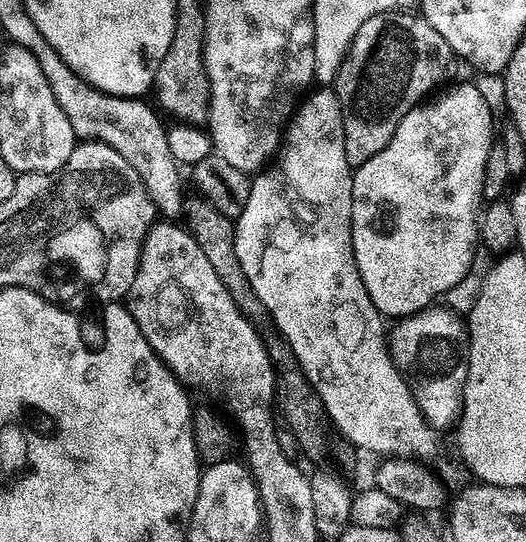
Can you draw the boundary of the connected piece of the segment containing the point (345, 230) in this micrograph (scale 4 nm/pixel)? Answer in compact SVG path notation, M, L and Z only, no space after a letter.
M322 86L319 92L311 91L297 105L296 111L290 118L289 124L284 129L284 139L280 145L280 151L276 159L265 170L253 177L248 202L238 217L234 226L234 245L236 246L236 258L260 302L267 310L269 319L274 319L274 324L279 335L288 342L292 354L298 360L298 366L308 378L308 382L314 388L314 393L322 399L322 405L326 408L326 414L331 425L334 424L347 436L345 438L354 448L363 452L379 452L379 457L409 457L428 458L434 452L435 429L430 427L422 416L422 411L416 406L412 398L410 388L406 385L406 379L398 373L394 359L390 356L388 347L388 332L382 323L384 317L376 310L368 290L358 273L356 258L352 250L352 178L354 173L351 169L346 151L344 150L344 122L342 121L342 107L338 101L338 95L329 87Z

